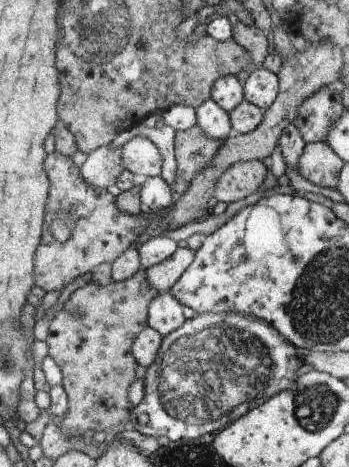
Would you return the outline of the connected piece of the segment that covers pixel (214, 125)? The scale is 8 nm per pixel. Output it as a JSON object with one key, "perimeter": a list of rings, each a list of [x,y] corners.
{"perimeter":[[[210,99],[206,101],[204,105],[200,105],[195,111],[197,126],[207,138],[224,141],[234,133],[231,124],[231,115],[214,100]]]}

